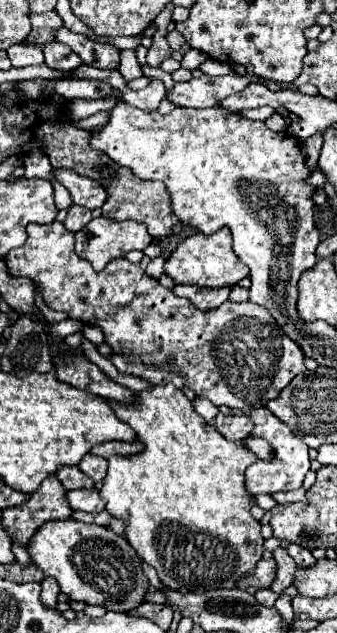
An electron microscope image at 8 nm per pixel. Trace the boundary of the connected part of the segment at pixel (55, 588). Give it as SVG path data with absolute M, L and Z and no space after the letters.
M47 577L47 579L41 581L41 587L43 587L43 591L41 591L41 601L43 601L43 605L49 607L49 609L55 609L55 607L57 607L59 593L61 593L59 585L55 583L55 579Z

